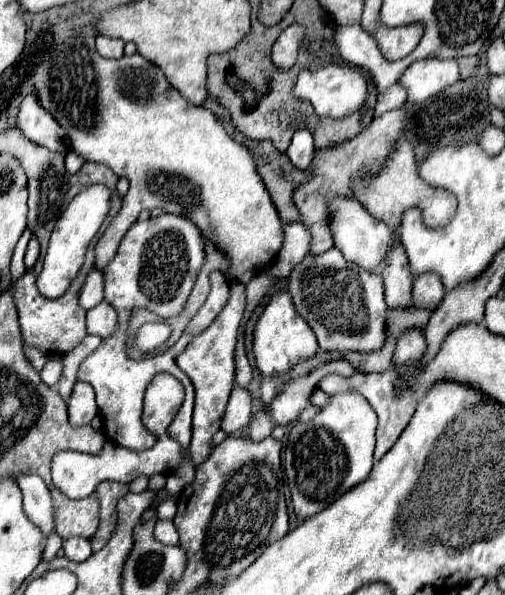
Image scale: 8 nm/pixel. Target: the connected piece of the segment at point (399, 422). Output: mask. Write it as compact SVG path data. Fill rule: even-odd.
M385 370L381 374L361 374L355 372L351 378L341 378L341 376L325 376L319 384L319 388L327 394L339 394L339 392L359 392L363 398L367 398L367 402L373 406L373 410L379 416L379 426L377 426L377 446L375 446L375 460L381 460L381 456L391 450L391 446L397 442L397 438L401 436L401 432L405 430L405 426L409 424L415 406L419 402L419 396L415 394L415 390L411 386L403 386L401 384L403 374L399 370Z

